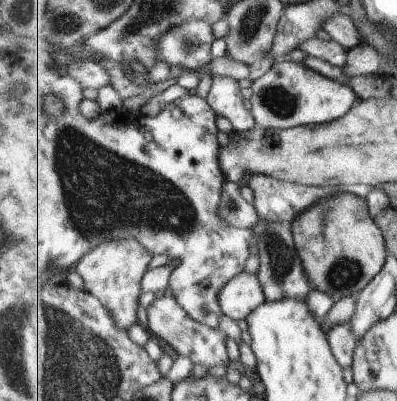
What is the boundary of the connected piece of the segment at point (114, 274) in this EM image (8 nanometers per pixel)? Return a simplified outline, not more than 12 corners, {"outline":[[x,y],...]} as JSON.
{"outline":[[133,239],[95,245],[76,264],[85,290],[128,331],[152,254]]}

